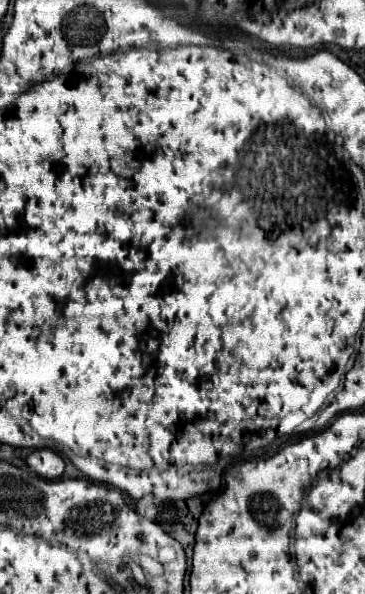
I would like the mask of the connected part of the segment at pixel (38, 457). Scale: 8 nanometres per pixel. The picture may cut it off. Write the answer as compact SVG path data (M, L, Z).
M35 449L33 453L27 455L25 461L29 469L43 479L59 479L65 469L63 459L51 449Z

